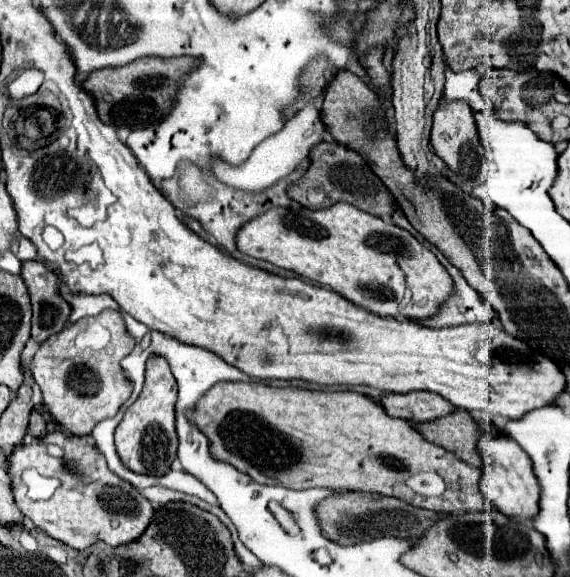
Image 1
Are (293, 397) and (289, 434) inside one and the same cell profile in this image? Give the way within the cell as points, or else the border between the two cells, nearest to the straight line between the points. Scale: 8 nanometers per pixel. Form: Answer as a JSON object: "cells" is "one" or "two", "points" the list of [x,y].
{"cells":"one","points":[[292,416]]}

